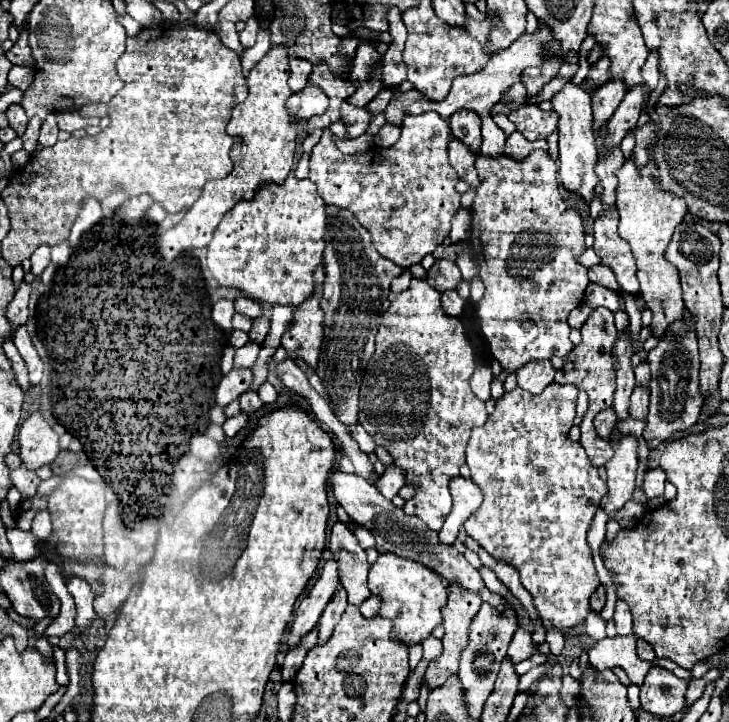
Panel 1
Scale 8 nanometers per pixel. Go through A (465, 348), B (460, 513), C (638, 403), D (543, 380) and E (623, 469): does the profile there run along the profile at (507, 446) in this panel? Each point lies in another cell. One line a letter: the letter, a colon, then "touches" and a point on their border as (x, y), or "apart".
A: touches (470, 436)
B: touches (481, 501)
C: apart
D: touches (535, 393)
E: touches (605, 495)

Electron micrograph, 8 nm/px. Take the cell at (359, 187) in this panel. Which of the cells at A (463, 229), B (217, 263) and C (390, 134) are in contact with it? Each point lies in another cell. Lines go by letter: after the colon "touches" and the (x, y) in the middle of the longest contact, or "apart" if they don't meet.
A: touches (451, 223)
B: touches (317, 191)
C: touches (392, 145)

